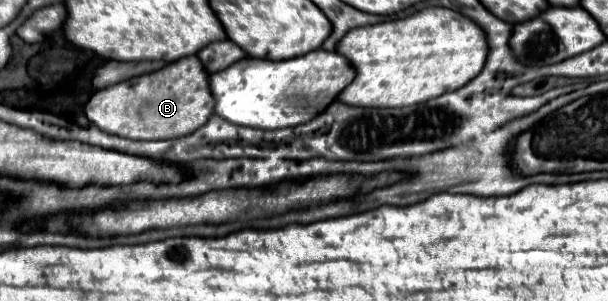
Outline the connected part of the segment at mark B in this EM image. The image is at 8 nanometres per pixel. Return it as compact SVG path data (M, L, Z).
M196 55L182 57L158 71L116 83L96 91L84 105L86 117L106 133L126 139L174 139L202 127L214 113L214 97L208 87L208 73Z

